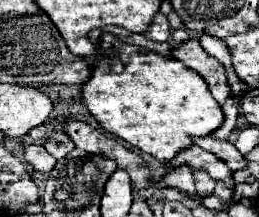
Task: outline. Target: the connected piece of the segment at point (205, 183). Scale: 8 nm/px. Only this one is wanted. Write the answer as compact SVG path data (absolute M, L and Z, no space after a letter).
M204 169L194 171L194 183L196 183L196 189L198 189L198 193L200 193L202 197L212 195L214 185L216 185L216 181L214 181L214 179L204 171Z

